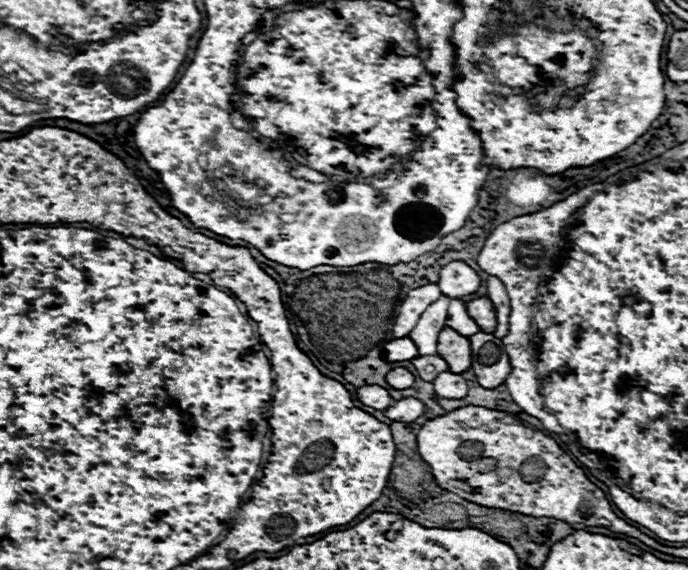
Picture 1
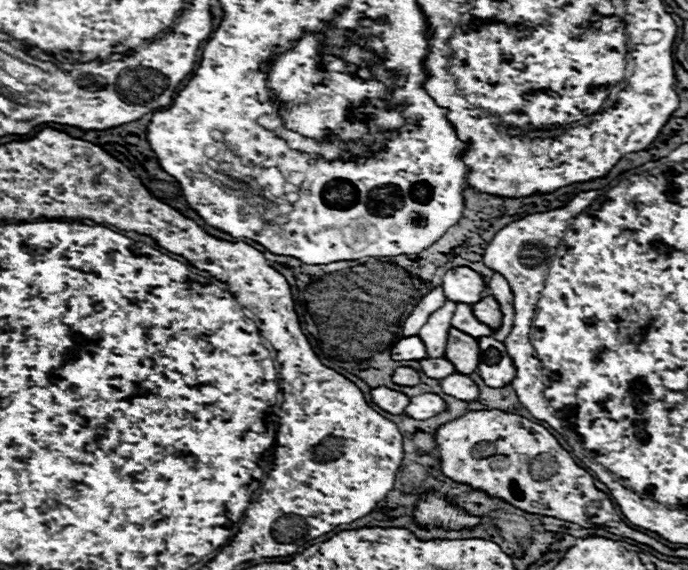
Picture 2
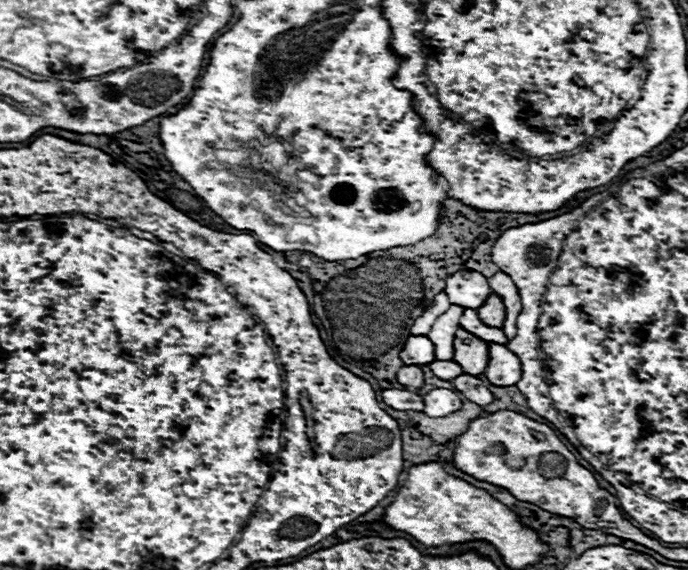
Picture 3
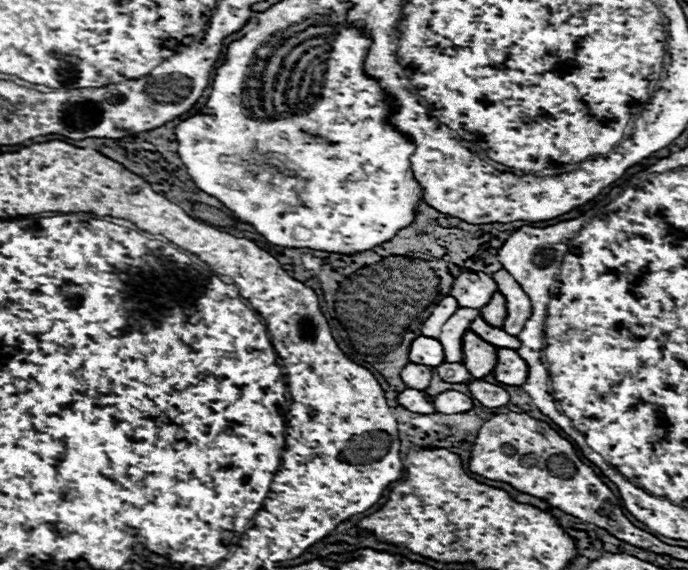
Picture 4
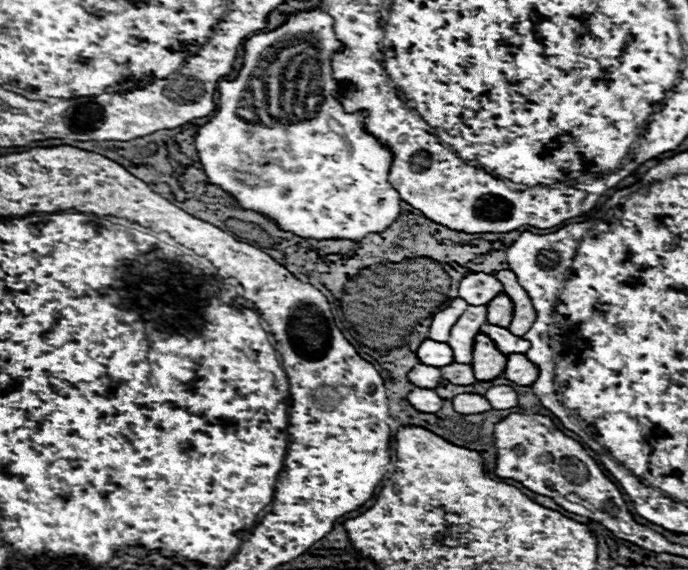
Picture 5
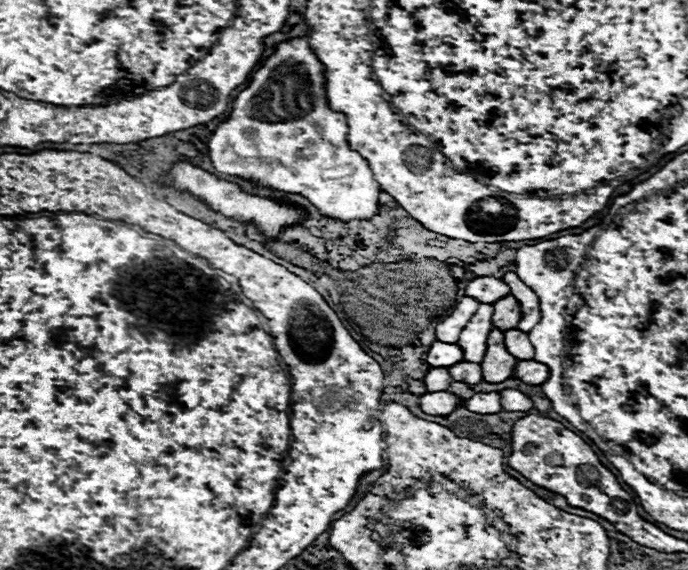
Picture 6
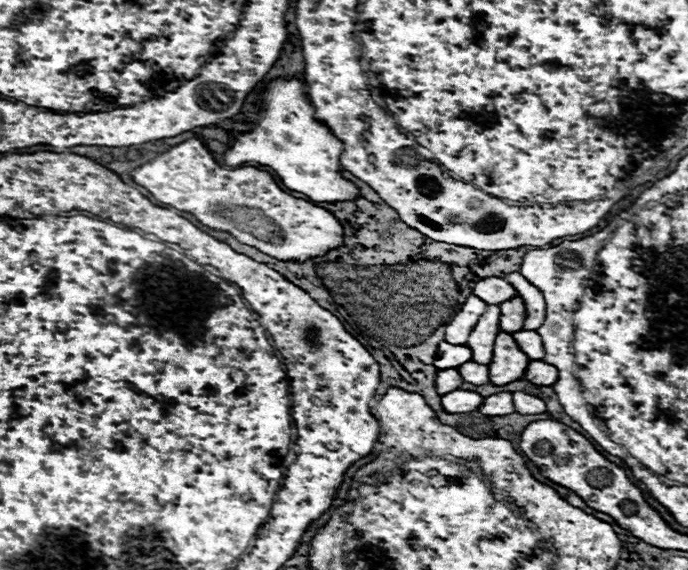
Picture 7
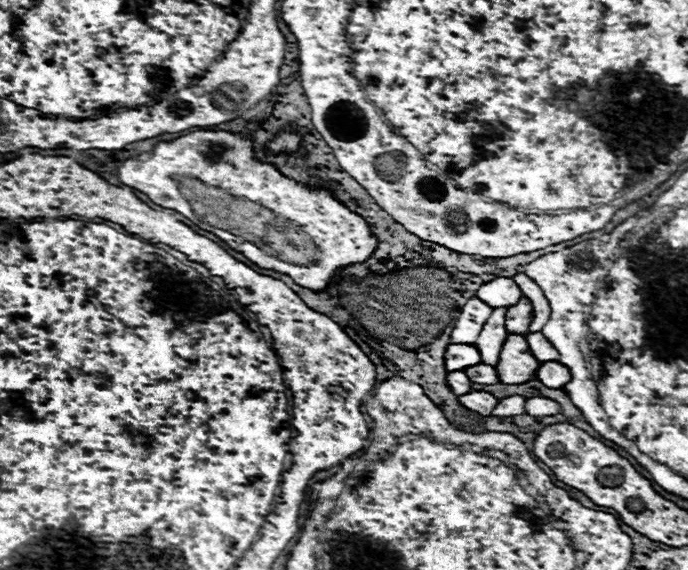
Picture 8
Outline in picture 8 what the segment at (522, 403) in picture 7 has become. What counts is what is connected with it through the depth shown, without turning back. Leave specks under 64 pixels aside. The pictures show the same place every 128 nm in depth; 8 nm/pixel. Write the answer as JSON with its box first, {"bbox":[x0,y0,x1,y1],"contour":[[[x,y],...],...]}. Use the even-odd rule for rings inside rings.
{"bbox":[526,398,560,416],"contour":[[[528,398],[526,412],[530,416],[554,416],[560,414],[560,404],[550,398]]]}

